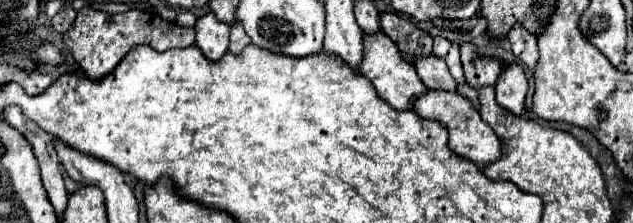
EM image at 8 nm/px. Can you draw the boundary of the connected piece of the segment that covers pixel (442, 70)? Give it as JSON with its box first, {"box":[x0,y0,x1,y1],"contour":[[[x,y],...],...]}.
{"box":[416,54,458,92],"contour":[[[434,54],[426,56],[426,60],[418,60],[416,72],[430,90],[448,90],[448,92],[458,90],[458,82],[448,72],[446,62],[442,58],[436,58]]]}

